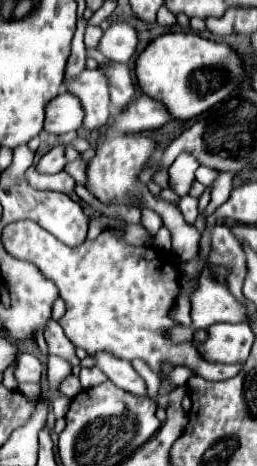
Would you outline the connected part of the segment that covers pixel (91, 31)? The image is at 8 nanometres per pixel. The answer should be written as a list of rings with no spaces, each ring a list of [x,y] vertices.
[[[87,24],[87,28],[85,28],[85,46],[87,48],[97,48],[97,42],[99,42],[101,34],[103,34],[103,30],[99,26]]]

